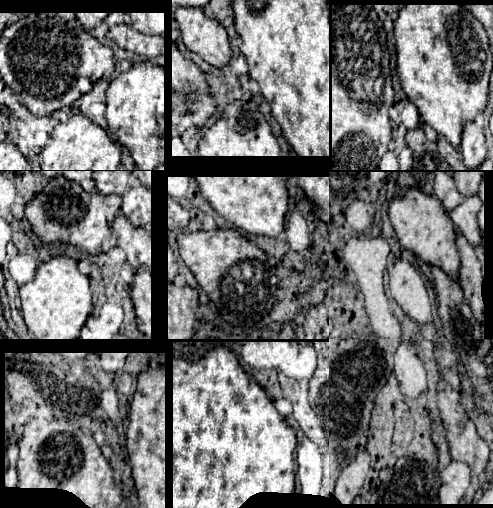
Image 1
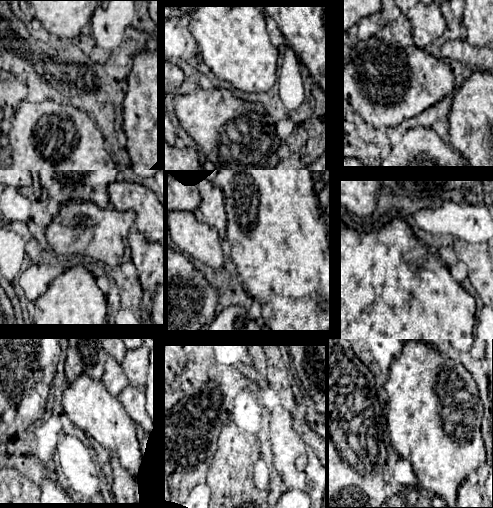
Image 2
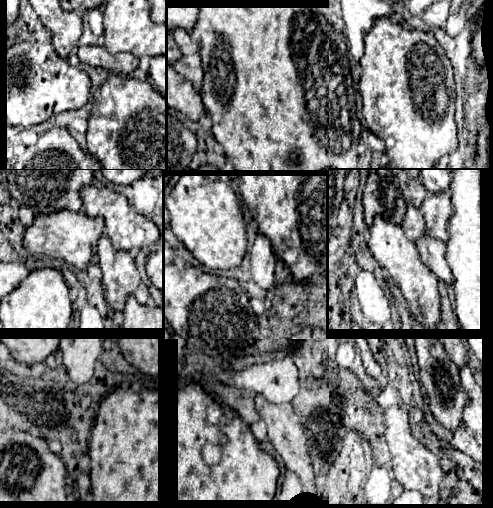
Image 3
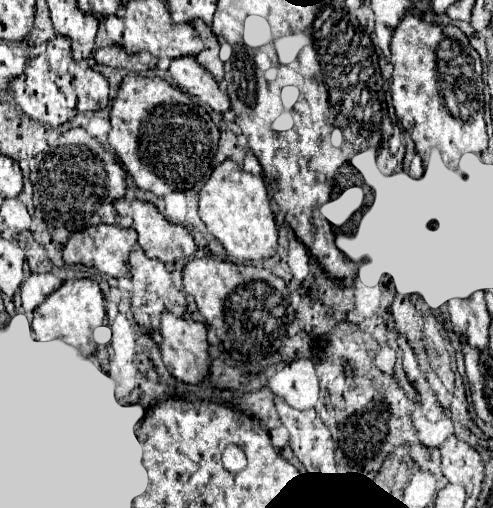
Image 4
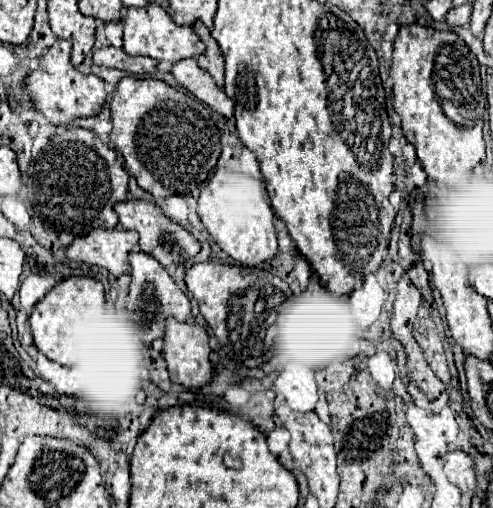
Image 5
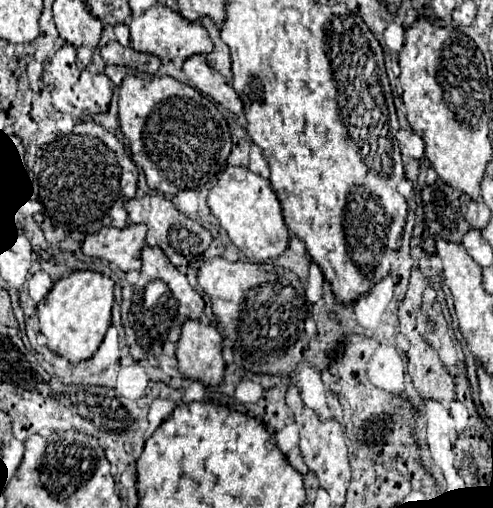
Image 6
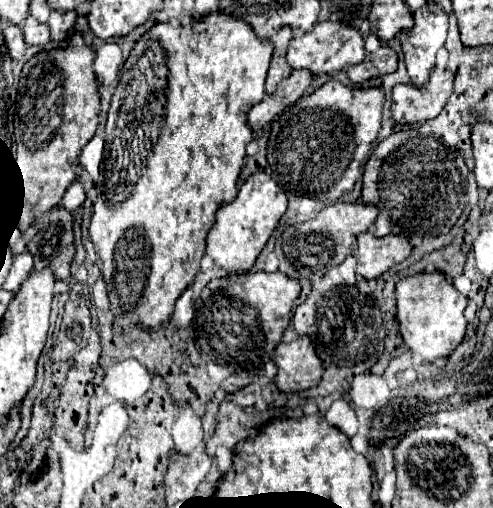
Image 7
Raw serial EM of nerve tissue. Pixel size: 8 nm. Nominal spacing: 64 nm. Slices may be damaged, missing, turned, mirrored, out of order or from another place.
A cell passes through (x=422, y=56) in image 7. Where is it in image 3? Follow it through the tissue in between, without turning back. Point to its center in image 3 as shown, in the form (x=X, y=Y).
(x=66, y=26)

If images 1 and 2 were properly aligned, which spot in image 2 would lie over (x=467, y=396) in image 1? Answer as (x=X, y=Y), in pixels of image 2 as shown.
(x=307, y=423)

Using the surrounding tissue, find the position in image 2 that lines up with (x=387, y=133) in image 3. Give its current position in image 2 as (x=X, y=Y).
(x=416, y=462)

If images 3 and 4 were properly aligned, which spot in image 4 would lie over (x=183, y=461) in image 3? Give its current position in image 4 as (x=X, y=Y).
(x=206, y=466)

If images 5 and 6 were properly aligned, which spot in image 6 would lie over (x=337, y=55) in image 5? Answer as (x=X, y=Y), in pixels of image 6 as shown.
(x=344, y=48)

